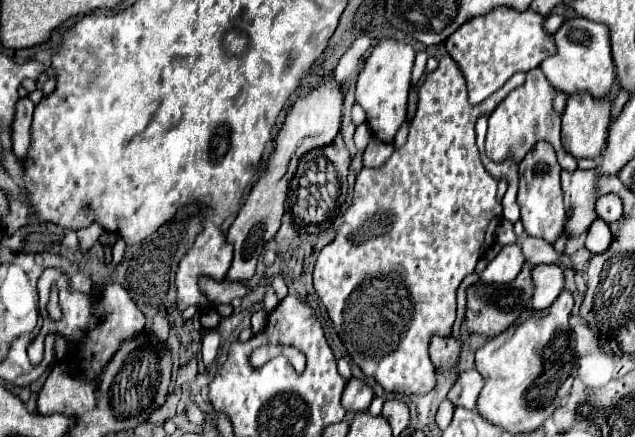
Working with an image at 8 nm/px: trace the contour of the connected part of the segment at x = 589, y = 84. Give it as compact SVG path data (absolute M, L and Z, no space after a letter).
M574 16L574 18L568 18L566 24L562 24L562 28L554 34L554 42L558 52L540 64L540 70L544 72L548 82L556 90L562 90L568 96L572 96L574 90L576 92L586 90L596 100L608 98L616 82L616 66L610 54L610 44L608 44L610 40L606 34L606 26L586 20L582 16Z

